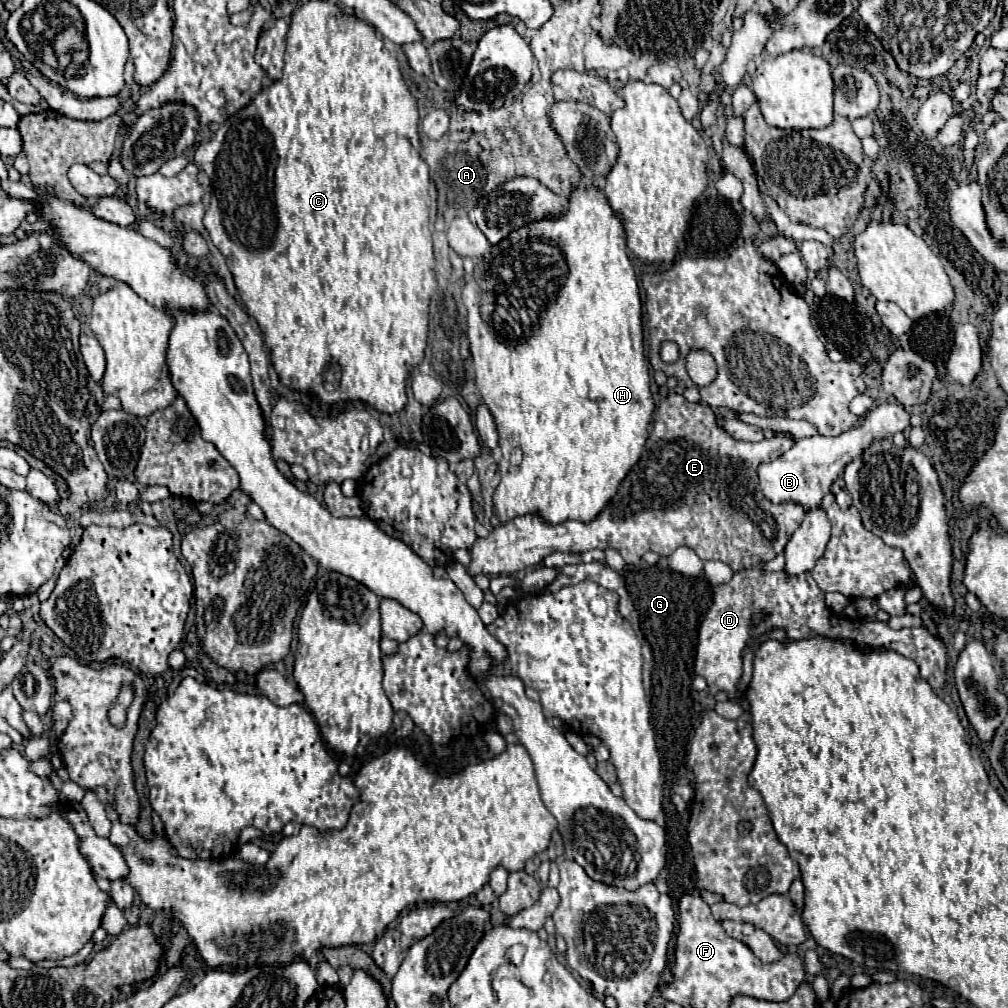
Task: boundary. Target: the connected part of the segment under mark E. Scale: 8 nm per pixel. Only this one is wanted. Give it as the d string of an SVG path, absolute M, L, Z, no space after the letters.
M670 393L654 413L654 423L650 427L650 437L638 465L622 481L616 497L608 507L590 523L564 521L560 525L546 525L538 515L524 515L496 527L486 539L476 539L470 555L472 561L466 567L468 575L500 575L518 573L526 567L534 567L544 561L554 551L590 551L590 549L616 549L626 565L636 565L646 551L654 551L668 557L674 549L686 545L696 551L702 561L722 561L732 567L732 571L760 567L762 563L780 555L792 537L792 533L802 525L804 509L780 509L770 503L758 485L758 465L778 459L784 451L794 445L790 435L776 435L760 443L738 441L718 425L718 417L712 407L704 403L690 403L678 393Z

